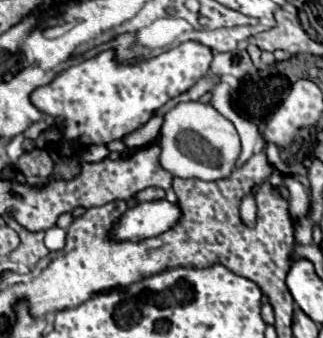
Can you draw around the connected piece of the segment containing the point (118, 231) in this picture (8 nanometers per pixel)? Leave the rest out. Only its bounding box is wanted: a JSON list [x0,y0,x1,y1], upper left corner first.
[110,199,182,241]

